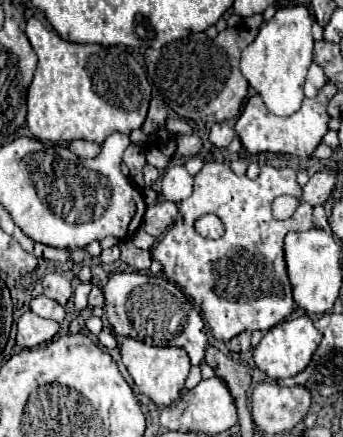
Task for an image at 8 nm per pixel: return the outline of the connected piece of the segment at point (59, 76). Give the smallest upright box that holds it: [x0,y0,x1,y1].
[26,18,152,144]

